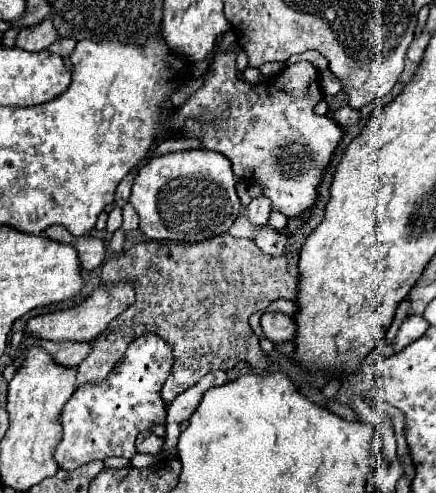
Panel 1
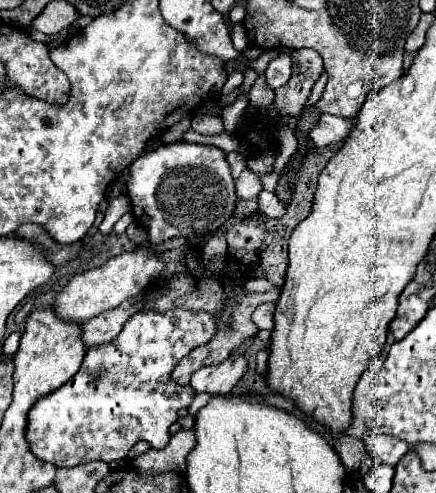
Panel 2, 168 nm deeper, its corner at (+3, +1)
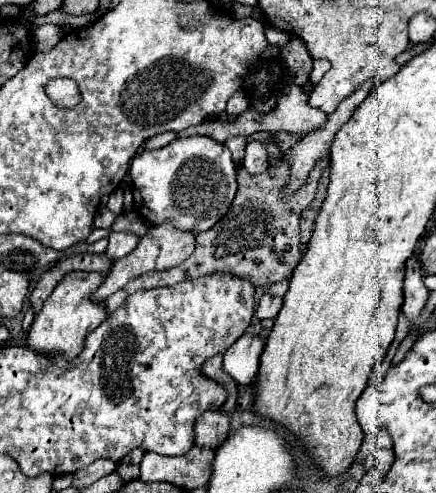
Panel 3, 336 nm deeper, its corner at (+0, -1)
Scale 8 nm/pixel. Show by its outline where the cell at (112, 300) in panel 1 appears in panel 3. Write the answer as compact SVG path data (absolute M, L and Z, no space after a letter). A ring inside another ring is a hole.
M169 223L167 225L159 225L159 227L151 227L139 239L137 247L129 255L117 259L113 263L113 267L105 275L101 287L91 295L91 301L97 301L97 303L105 301L111 293L117 293L119 289L123 289L123 285L127 285L127 281L131 281L131 279L135 279L135 277L139 277L139 275L143 275L147 271L167 271L167 269L173 269L175 265L183 263L193 253L193 249L195 249L195 235L193 233L179 231L173 225L169 225Z

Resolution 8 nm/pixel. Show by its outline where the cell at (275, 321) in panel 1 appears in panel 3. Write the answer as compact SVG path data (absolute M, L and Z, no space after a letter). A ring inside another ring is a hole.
M265 293L263 297L261 297L261 301L259 301L259 307L257 307L257 311L255 311L255 315L263 321L263 319L275 319L277 317L277 313L279 313L279 309L281 309L281 299L279 297L271 297L269 293Z

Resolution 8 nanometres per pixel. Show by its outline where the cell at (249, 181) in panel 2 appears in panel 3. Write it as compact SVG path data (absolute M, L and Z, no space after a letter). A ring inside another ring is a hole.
M253 141L253 143L247 145L243 167L249 173L263 173L267 169L267 151L261 145L261 141Z

